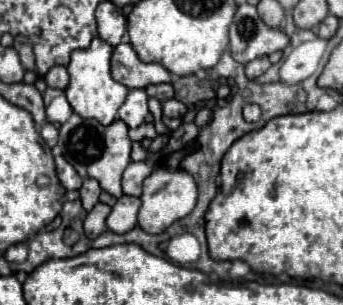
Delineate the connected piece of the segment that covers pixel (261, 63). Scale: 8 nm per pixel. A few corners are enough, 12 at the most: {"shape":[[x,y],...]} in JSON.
{"shape":[[268,56],[246,64],[246,76],[258,78],[270,68]]}

